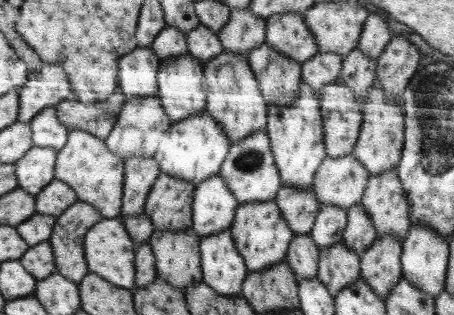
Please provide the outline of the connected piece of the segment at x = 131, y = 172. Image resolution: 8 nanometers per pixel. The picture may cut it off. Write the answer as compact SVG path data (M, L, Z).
M135 157L127 160L123 214L119 214L116 217L117 220L124 222L128 217L144 213L147 194L151 192L159 174L161 174L161 168L155 158Z

